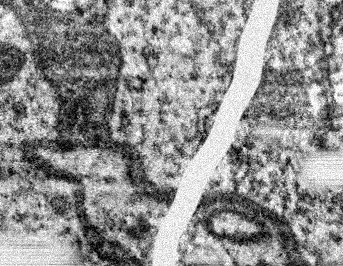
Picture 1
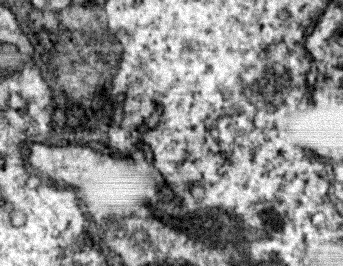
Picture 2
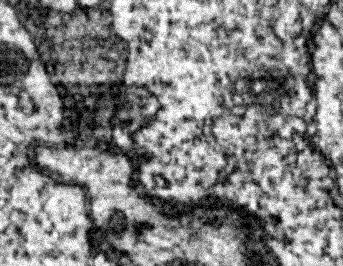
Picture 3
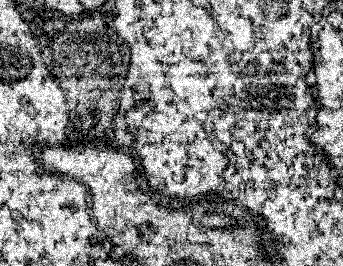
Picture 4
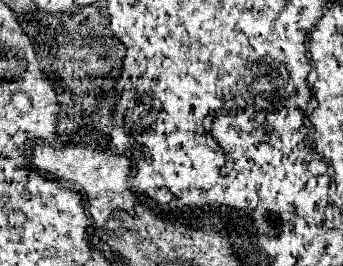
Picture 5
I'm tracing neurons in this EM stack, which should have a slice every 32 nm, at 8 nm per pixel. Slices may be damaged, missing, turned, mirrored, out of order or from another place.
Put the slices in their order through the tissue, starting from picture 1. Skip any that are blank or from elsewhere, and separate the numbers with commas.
1, 4, 3, 5, 2

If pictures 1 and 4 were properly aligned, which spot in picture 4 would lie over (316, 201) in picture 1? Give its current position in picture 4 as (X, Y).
(305, 198)

